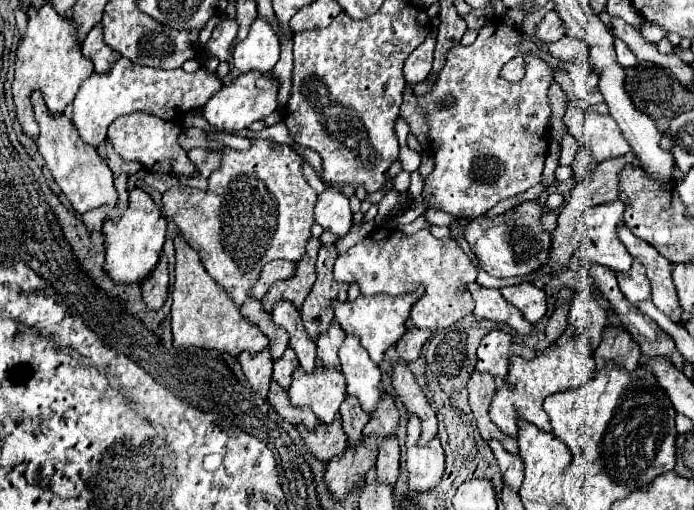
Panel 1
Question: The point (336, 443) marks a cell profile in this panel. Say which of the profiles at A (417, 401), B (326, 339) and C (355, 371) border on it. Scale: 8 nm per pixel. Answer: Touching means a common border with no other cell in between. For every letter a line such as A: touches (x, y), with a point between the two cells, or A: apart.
A: apart
B: apart
C: apart

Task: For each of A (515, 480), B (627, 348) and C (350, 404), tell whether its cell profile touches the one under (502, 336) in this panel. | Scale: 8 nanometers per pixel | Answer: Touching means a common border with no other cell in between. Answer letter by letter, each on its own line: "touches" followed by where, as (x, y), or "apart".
A: apart
B: apart
C: apart

